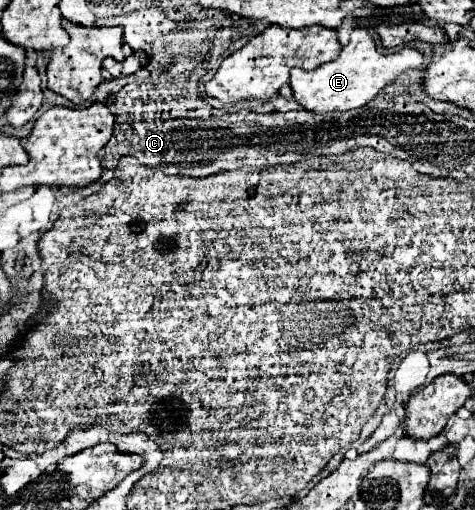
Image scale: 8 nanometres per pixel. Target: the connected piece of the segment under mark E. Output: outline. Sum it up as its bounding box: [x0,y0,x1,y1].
[291,26,425,114]

